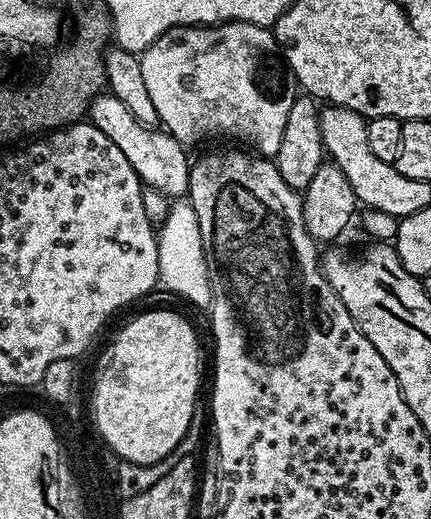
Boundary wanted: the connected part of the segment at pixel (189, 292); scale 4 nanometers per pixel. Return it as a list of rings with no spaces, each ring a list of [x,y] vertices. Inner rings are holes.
[[[180,198],[169,207],[163,223],[158,228],[158,266],[160,267],[161,285],[165,284],[176,296],[189,300],[198,307],[207,309],[212,303],[212,283],[208,281],[208,263],[204,261],[202,234],[198,230],[198,214],[194,214],[191,203]]]

